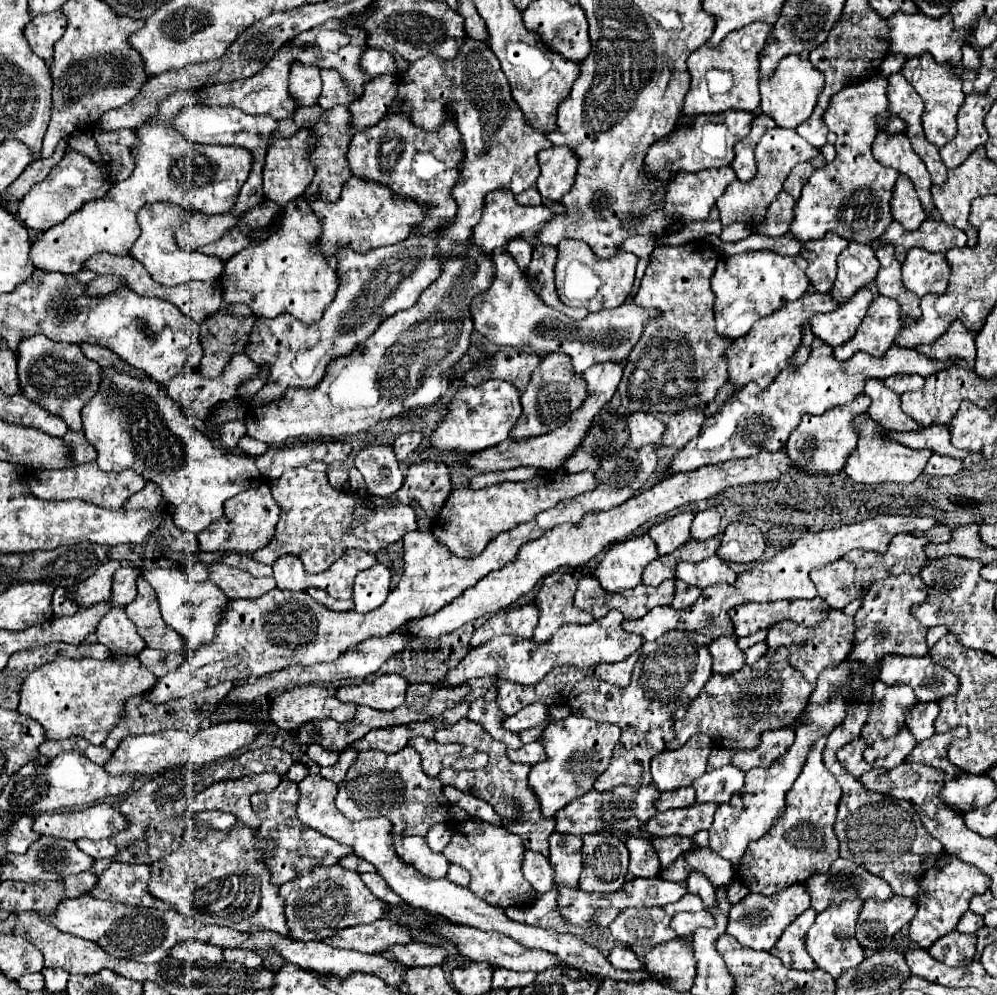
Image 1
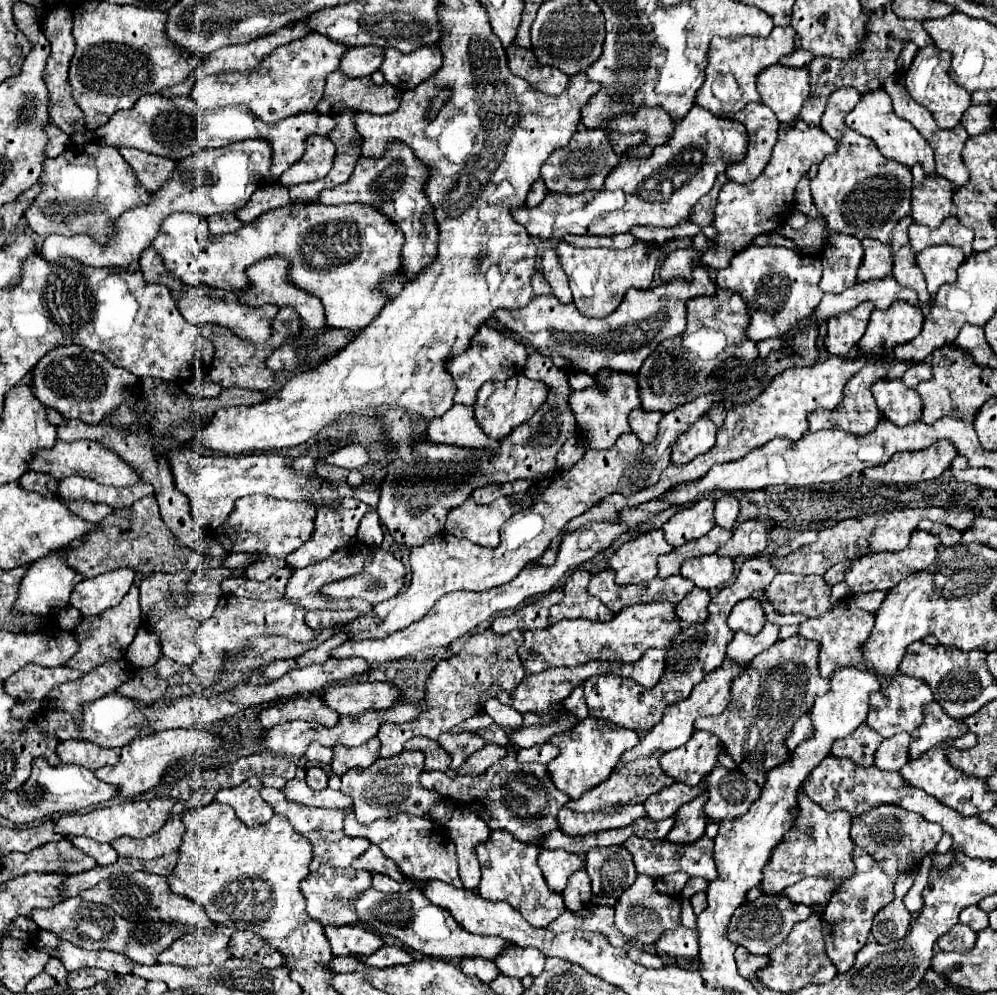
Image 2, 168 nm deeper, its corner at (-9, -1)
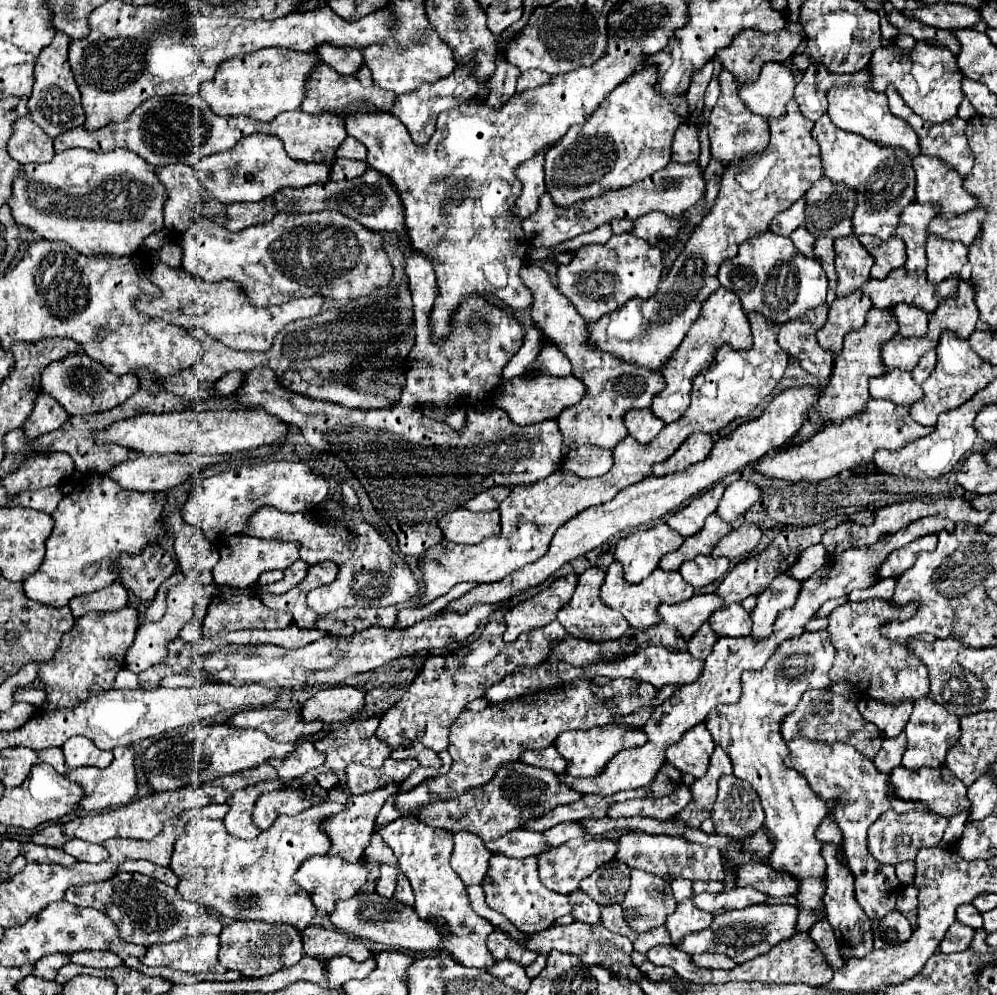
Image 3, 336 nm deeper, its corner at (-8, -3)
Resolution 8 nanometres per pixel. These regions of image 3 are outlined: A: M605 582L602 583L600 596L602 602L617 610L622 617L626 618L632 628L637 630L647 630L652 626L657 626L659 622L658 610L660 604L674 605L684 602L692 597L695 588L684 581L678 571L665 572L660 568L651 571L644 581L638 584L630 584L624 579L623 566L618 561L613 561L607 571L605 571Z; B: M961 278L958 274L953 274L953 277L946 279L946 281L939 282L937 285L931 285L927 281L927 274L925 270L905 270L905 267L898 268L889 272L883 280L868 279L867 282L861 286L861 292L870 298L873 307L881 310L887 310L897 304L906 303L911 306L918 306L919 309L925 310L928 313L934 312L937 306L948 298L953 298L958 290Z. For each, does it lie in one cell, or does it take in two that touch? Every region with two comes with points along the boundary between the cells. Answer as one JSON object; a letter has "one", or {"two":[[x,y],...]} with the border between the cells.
{"A":"one","B":"one"}

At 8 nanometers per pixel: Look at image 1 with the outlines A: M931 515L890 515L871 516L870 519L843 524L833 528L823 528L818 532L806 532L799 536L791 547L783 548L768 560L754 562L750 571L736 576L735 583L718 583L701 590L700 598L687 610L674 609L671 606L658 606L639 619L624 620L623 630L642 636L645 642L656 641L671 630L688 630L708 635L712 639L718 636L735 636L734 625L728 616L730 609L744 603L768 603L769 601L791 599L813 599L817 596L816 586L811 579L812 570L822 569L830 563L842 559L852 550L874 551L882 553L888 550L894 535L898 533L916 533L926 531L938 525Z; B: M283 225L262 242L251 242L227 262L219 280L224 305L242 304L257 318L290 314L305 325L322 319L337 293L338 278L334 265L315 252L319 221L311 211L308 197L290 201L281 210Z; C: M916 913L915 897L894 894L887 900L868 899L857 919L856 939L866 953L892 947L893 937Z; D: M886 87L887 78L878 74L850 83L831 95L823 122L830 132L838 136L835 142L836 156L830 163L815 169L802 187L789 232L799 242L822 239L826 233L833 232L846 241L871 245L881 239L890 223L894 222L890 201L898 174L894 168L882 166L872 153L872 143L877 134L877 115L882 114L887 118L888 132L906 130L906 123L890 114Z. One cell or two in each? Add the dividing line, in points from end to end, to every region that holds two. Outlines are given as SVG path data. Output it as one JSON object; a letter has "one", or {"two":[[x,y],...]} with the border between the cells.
{"A":"one","B":"one","C":"one","D":"one"}

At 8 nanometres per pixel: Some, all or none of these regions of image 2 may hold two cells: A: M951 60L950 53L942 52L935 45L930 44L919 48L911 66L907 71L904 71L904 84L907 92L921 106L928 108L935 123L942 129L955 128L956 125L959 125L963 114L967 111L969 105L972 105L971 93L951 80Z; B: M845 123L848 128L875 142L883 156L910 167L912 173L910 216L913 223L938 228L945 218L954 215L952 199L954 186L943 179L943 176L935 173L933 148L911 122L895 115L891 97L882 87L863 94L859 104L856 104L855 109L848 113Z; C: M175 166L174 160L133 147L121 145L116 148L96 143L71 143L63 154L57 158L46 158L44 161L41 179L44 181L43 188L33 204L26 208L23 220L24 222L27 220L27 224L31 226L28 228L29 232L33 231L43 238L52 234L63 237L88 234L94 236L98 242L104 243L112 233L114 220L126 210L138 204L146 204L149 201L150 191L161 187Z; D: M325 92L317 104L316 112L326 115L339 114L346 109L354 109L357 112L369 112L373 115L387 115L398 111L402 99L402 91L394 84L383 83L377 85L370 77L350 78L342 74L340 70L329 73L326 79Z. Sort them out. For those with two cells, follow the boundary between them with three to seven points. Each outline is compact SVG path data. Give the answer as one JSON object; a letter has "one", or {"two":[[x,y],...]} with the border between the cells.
{"A":"one","B":{"two":[[910,167],[918,163],[928,173],[934,173]]},"C":{"two":[[118,148],[118,153],[130,167],[135,180],[149,191]]},"D":"one"}

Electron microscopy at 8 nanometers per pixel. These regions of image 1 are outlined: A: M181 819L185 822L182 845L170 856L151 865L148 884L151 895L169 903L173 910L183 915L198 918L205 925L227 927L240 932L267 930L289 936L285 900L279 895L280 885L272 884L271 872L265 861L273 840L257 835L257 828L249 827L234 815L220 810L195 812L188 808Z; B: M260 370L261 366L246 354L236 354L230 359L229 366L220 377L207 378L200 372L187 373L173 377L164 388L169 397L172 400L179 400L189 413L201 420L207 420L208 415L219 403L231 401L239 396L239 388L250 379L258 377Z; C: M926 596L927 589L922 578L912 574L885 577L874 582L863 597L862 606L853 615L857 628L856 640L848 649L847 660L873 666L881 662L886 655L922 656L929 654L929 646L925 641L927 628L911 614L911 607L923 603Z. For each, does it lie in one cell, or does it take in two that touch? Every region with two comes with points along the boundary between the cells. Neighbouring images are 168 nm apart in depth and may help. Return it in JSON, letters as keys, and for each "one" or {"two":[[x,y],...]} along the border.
{"A":"one","B":"one","C":"one"}

